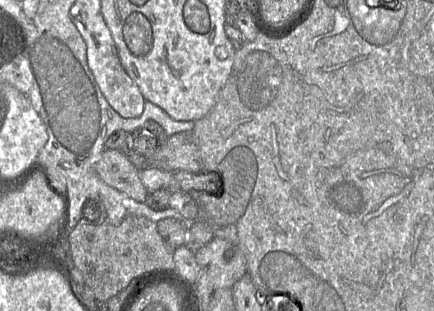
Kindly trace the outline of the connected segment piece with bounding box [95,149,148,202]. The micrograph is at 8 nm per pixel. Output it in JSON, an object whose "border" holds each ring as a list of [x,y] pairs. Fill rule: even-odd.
{"border":[[[105,149],[95,164],[95,170],[107,185],[127,194],[137,202],[146,201],[148,191],[139,177],[139,171],[125,153],[116,149]]]}

